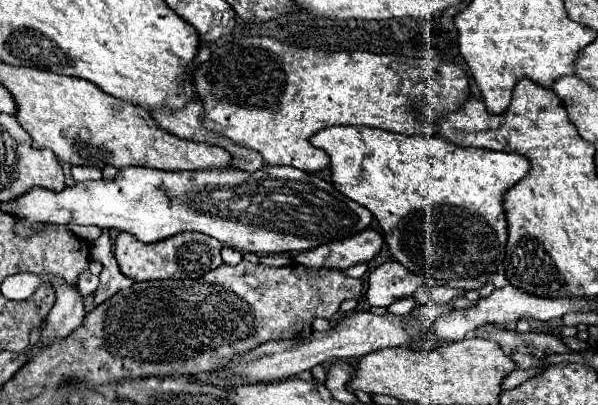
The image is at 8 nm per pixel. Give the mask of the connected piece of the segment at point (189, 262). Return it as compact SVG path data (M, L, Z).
M120 232L116 236L116 248L114 256L118 260L118 266L124 276L130 276L136 282L142 280L164 280L164 278L200 278L206 272L222 266L220 258L222 244L206 234L200 232L182 232L176 236L170 236L166 240L154 242L154 244L144 244L136 240L128 232Z

